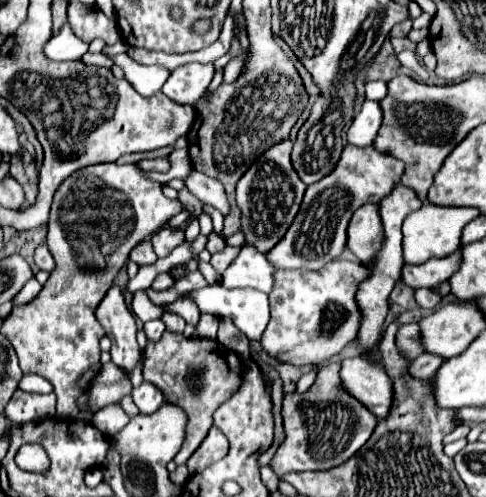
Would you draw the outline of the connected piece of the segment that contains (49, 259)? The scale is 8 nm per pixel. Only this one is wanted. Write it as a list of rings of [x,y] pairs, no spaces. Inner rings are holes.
[[[45,244],[37,248],[37,252],[35,252],[35,264],[37,264],[41,270],[45,270],[45,272],[51,272],[51,270],[55,268],[55,260],[53,260],[53,256],[51,256],[51,252],[47,250]]]

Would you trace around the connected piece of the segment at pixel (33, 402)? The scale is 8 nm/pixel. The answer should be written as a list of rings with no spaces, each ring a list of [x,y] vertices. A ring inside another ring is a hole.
[[[17,390],[9,400],[9,404],[5,406],[5,414],[17,422],[45,420],[49,416],[55,416],[55,394],[39,396]]]

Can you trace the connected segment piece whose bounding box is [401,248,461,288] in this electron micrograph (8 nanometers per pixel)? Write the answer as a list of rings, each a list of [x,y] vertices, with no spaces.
[[[457,248],[453,254],[445,258],[433,258],[419,266],[405,264],[401,270],[401,278],[411,288],[437,288],[439,284],[447,282],[449,276],[453,276],[459,266],[461,266],[461,248]]]

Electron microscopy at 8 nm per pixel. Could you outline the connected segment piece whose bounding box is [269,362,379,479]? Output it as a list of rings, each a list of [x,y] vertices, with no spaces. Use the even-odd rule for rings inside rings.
[[[329,362],[327,366],[323,366],[317,374],[317,380],[309,386],[307,392],[289,392],[283,396],[283,424],[285,424],[285,432],[287,438],[285,442],[277,448],[275,456],[271,458],[269,466],[273,468],[279,479],[289,472],[303,472],[303,470],[331,470],[343,462],[347,462],[373,434],[379,418],[375,414],[371,414],[359,400],[355,400],[349,392],[345,392],[345,388],[341,386],[341,378],[339,378],[339,370],[341,370],[341,362]]]

